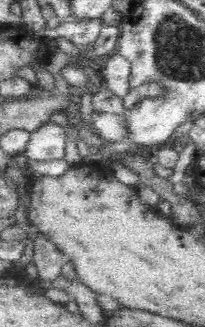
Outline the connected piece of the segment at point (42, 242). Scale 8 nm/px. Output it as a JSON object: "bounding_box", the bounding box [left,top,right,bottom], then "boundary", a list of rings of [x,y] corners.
{"bounding_box":[33,233,66,281],"boundary":[[[37,233],[34,241],[33,262],[37,267],[38,279],[54,281],[61,273],[62,265],[66,261],[65,253],[58,250],[54,240],[46,234]]]}

